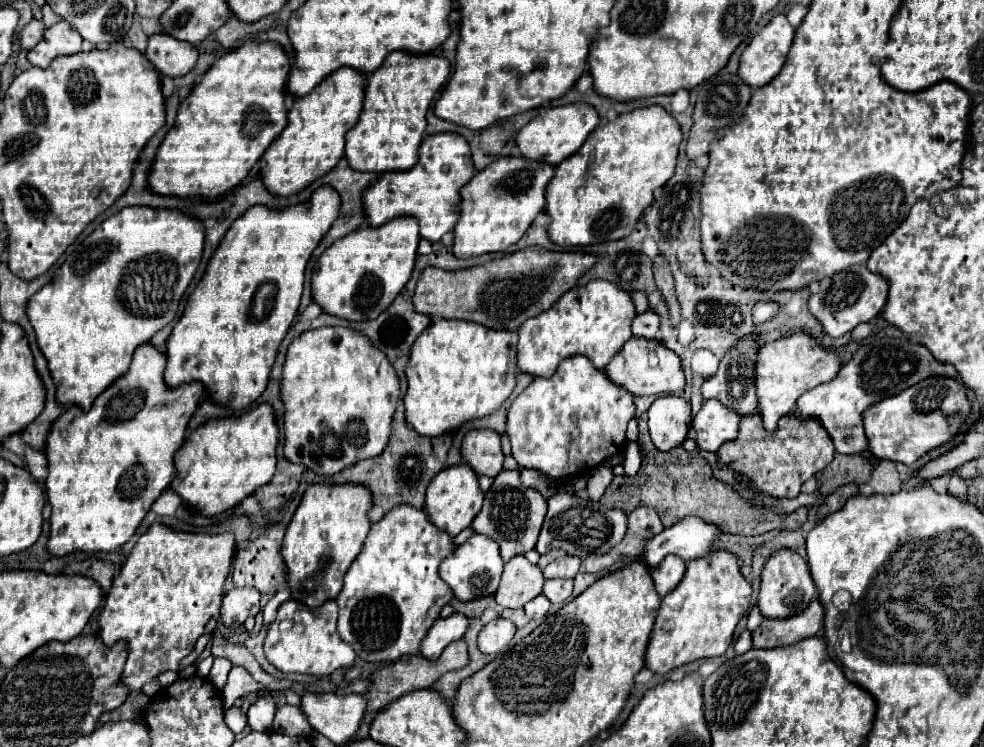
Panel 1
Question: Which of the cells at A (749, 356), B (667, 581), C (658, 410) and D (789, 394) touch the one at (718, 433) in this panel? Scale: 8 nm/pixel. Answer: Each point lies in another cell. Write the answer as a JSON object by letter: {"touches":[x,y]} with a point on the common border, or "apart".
{"A":{"touches":[725,404]},"B":"apart","C":{"touches":[691,425]},"D":"apart"}

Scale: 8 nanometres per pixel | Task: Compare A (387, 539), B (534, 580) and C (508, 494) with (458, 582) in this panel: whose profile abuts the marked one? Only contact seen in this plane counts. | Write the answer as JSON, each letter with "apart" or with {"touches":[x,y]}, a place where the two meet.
{"A":{"touches":[442,576]},"B":{"touches":[500,578]},"C":{"touches":[495,542]}}

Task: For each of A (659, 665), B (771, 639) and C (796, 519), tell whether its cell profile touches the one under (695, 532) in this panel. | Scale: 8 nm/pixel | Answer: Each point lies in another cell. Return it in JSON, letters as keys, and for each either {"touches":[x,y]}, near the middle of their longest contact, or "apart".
{"A":{"touches":[701,556]},"B":"apart","C":{"touches":[699,518]}}

